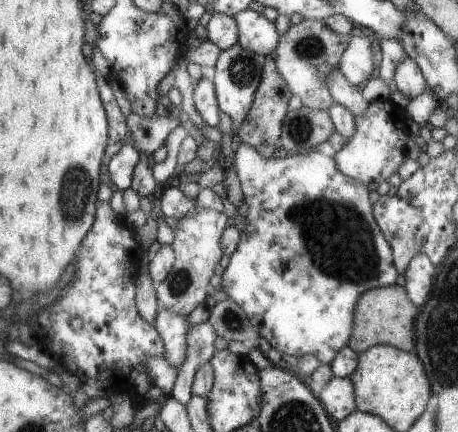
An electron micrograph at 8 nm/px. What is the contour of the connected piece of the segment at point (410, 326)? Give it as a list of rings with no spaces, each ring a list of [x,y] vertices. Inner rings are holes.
[[[404,286],[374,288],[361,295],[358,304],[358,331],[350,349],[362,354],[366,350],[388,344],[405,352],[414,352],[416,347],[416,319],[420,308],[413,304]]]

